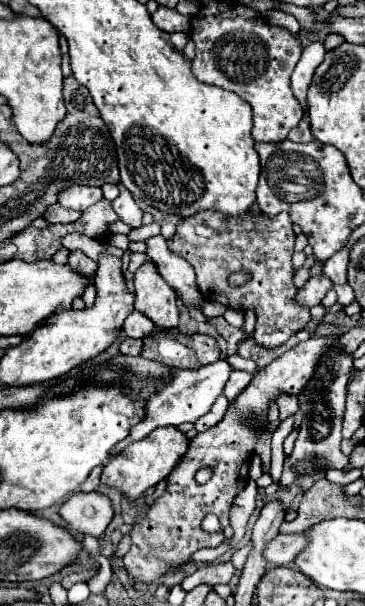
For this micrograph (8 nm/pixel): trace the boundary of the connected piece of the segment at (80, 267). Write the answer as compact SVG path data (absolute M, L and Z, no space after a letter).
M79 250L69 252L69 266L71 266L73 272L77 272L83 278L87 278L89 282L93 280L95 270L97 270L97 264L89 256L85 256L83 252L79 252Z

